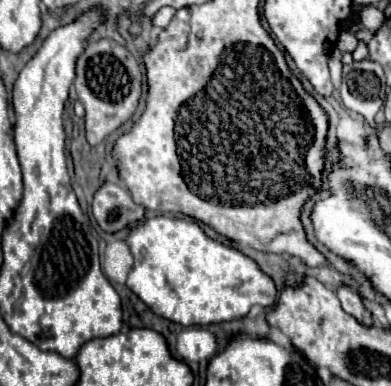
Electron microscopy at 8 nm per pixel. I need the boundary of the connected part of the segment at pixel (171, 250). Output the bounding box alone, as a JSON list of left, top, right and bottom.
[126,218,278,326]

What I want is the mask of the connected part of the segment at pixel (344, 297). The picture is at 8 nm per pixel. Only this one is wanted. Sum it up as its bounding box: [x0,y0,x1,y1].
[336,284,372,326]

